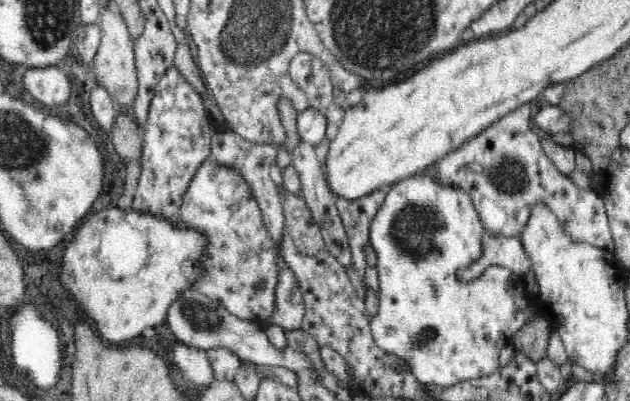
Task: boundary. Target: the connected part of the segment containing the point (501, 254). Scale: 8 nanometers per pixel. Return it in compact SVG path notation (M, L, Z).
M485 231L480 257L479 265L485 270L490 266L501 266L517 276L523 276L531 270L531 262L519 237L495 235Z

